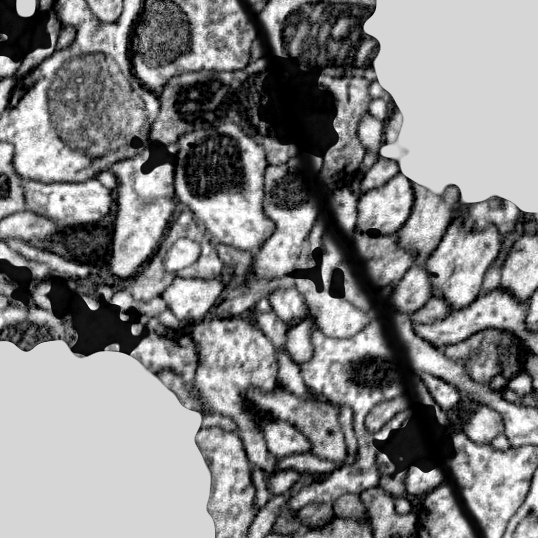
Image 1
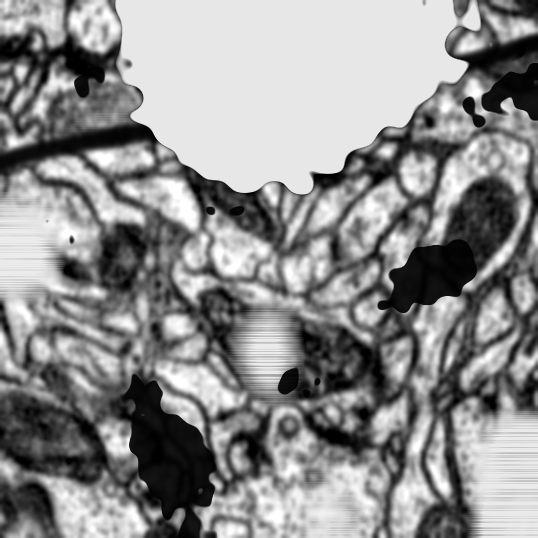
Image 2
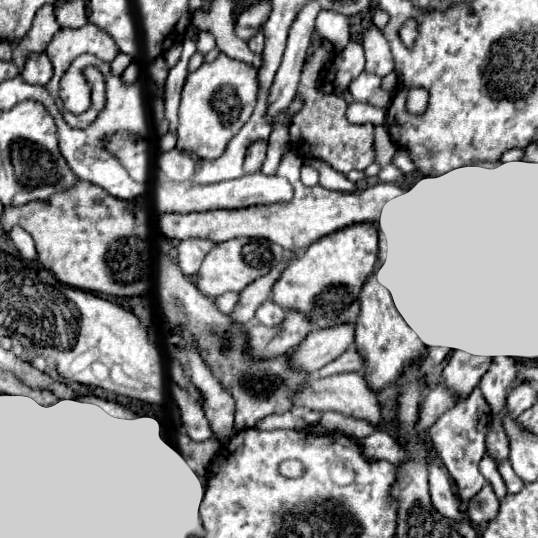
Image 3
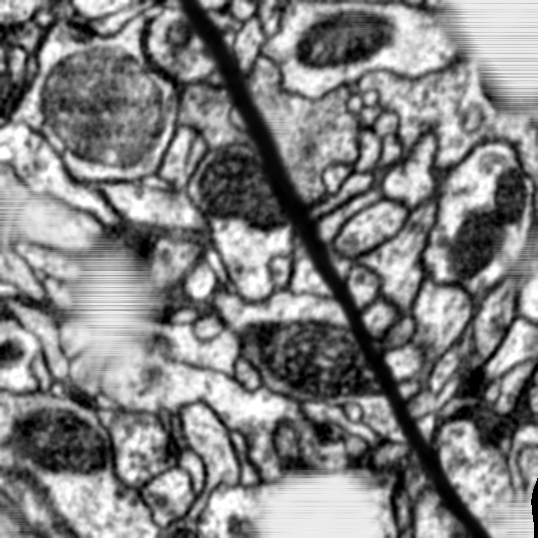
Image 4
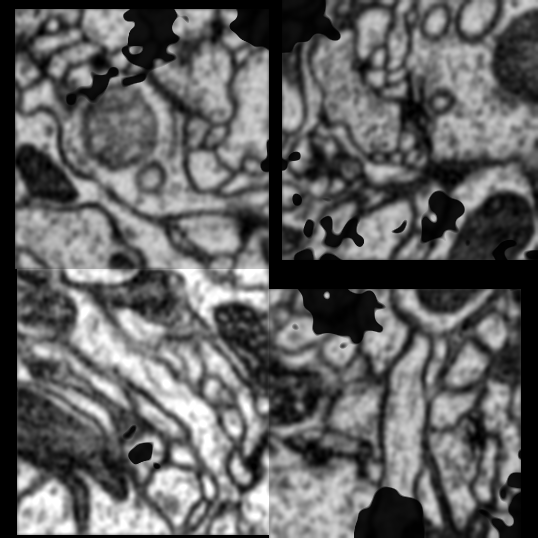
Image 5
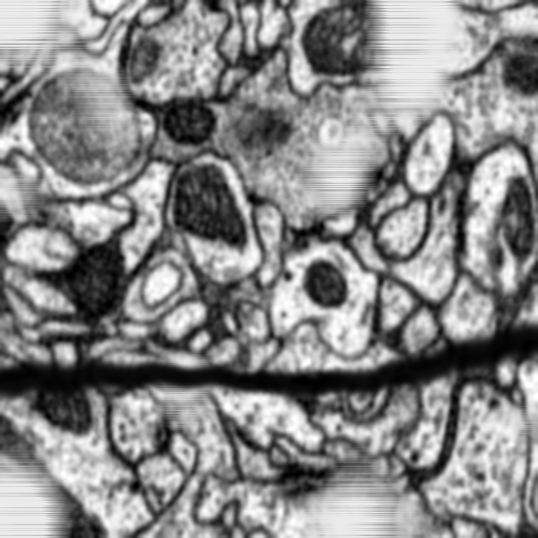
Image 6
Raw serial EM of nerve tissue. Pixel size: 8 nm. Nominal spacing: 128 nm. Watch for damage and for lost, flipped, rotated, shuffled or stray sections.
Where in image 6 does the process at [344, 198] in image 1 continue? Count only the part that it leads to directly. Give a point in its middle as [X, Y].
[430, 275]

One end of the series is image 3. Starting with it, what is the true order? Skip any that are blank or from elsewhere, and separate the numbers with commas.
3, 5, 2, 4, 6, 1

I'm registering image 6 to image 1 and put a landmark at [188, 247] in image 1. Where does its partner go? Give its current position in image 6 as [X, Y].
[170, 273]

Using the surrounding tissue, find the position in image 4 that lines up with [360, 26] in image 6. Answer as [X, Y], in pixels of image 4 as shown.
[344, 26]

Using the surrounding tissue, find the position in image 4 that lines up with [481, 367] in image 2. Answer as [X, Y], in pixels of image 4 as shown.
[469, 383]

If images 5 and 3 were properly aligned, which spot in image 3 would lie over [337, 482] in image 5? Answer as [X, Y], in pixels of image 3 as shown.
[339, 464]

